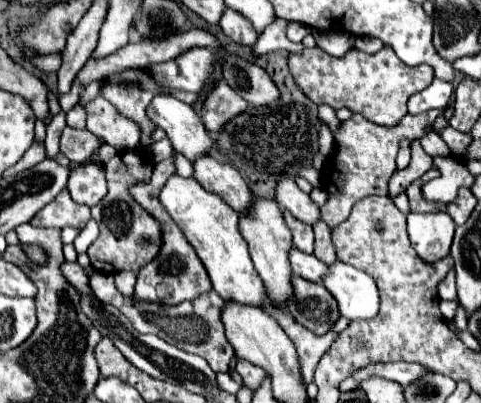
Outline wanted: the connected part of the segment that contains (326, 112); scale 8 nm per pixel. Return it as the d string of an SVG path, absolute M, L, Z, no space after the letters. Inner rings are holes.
M320 105L320 107L318 107L318 115L320 115L328 125L330 125L330 129L332 129L332 131L336 131L336 127L340 125L340 121L336 119L334 109L332 109L332 107L328 107L328 105Z

